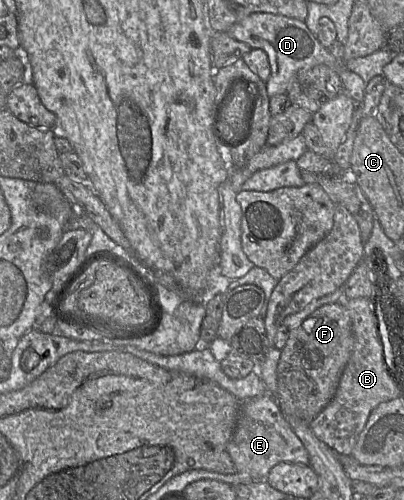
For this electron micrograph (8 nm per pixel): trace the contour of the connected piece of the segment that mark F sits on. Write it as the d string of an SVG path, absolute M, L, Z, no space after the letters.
M341 302L320 306L297 327L291 328L277 365L277 390L274 397L283 416L284 414L292 415L309 425L333 399L353 349L352 320L348 310Z

